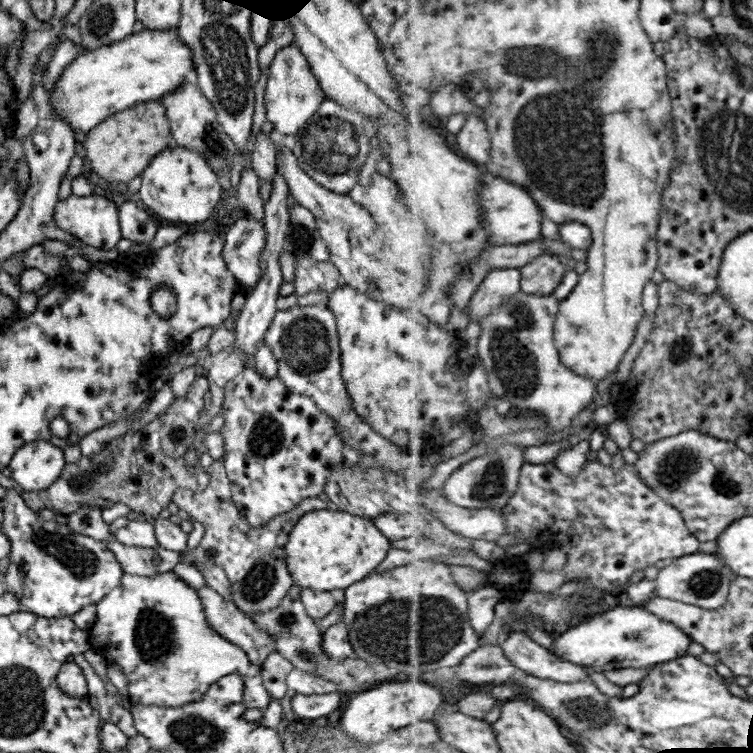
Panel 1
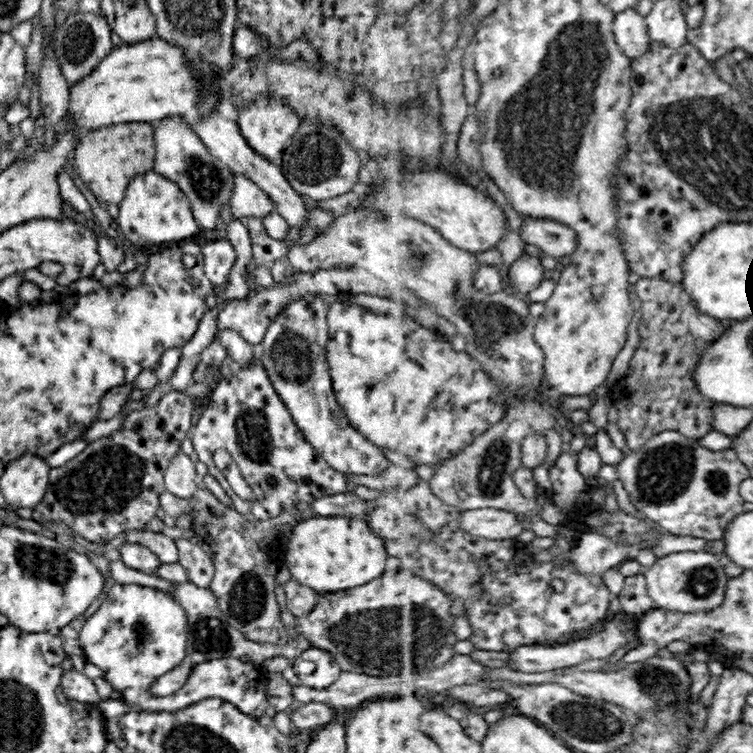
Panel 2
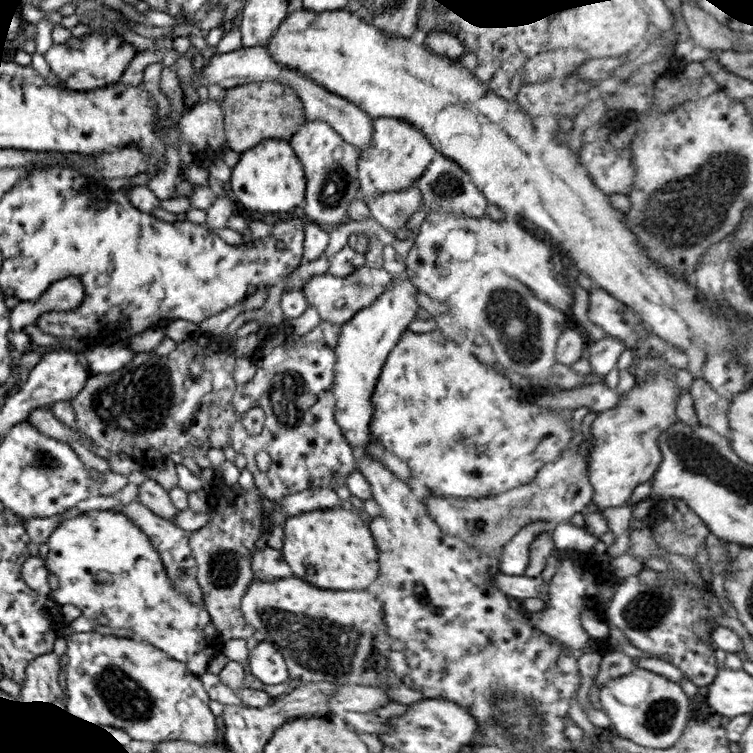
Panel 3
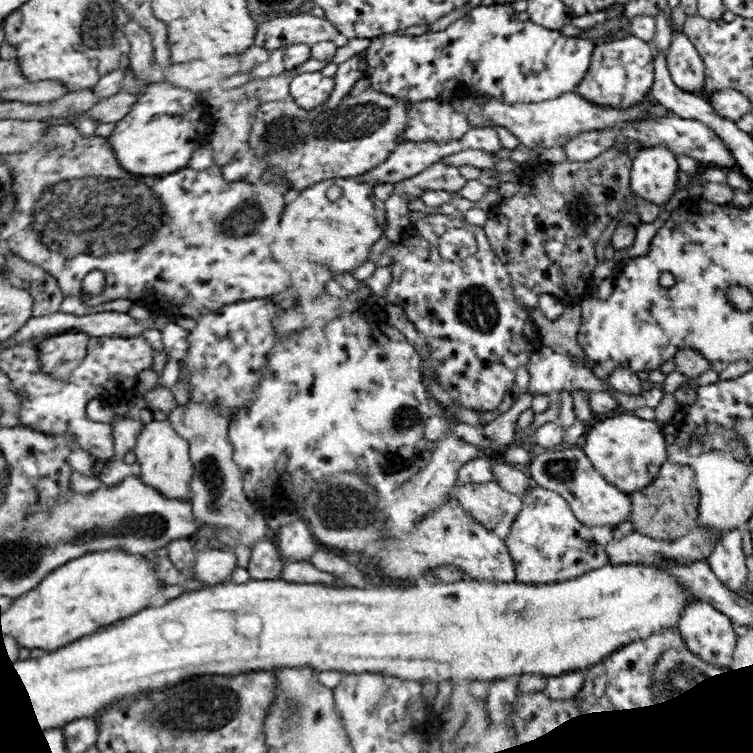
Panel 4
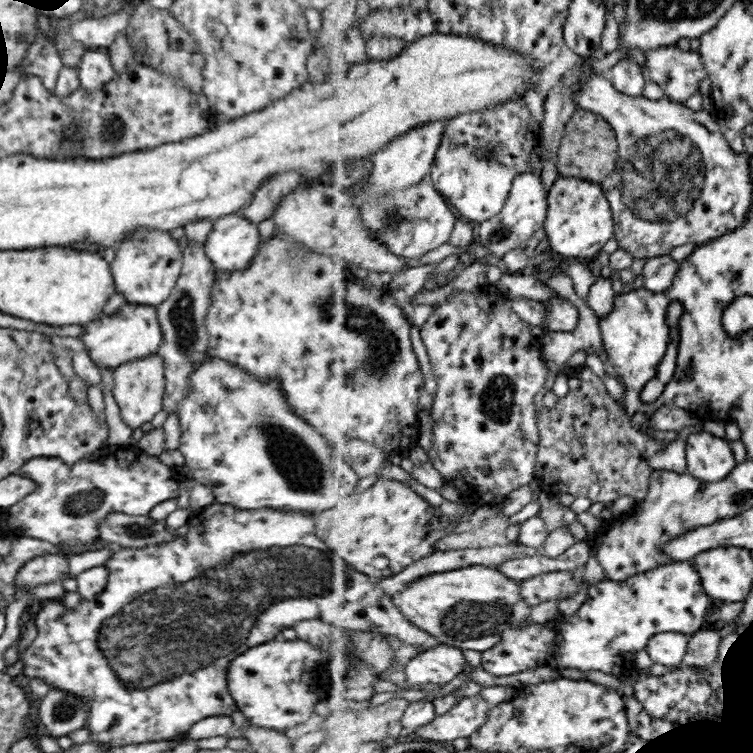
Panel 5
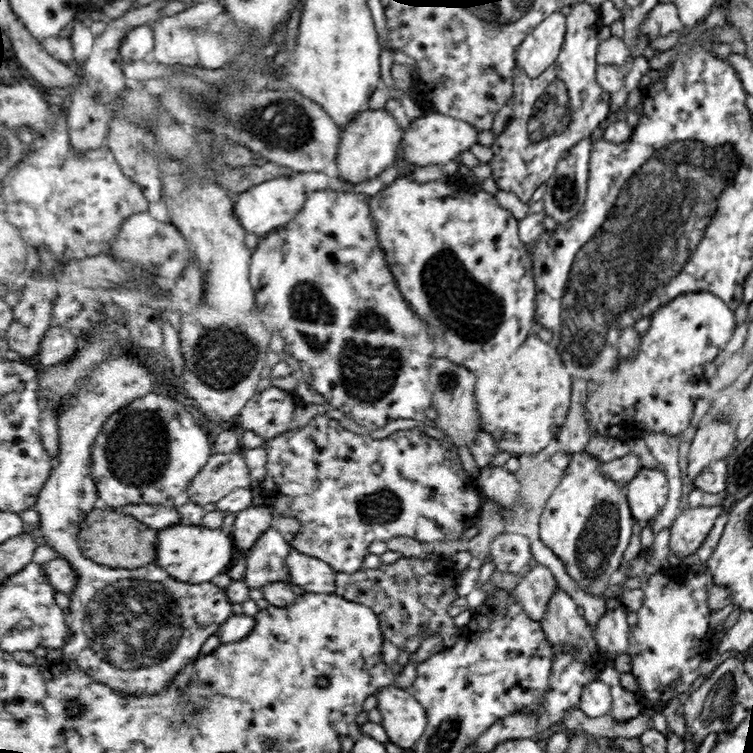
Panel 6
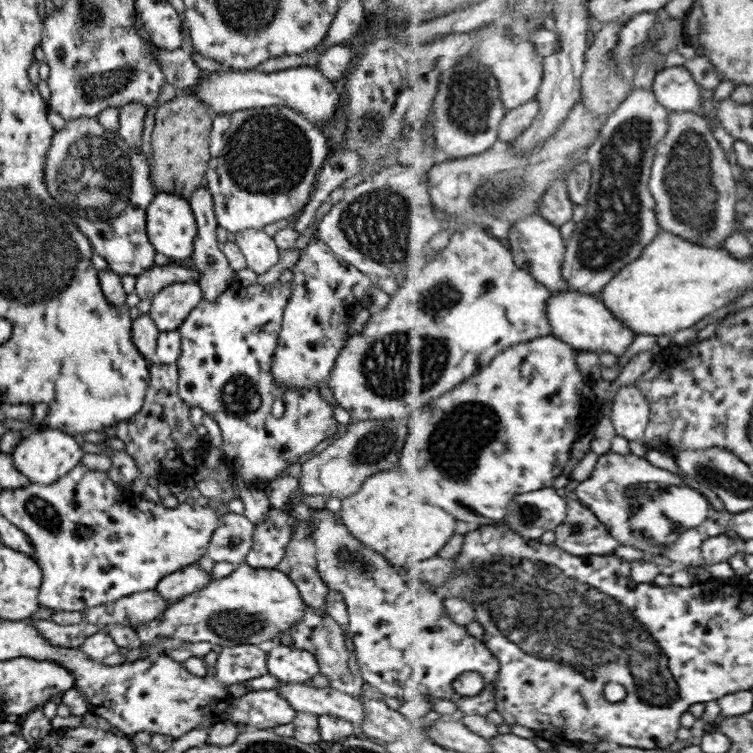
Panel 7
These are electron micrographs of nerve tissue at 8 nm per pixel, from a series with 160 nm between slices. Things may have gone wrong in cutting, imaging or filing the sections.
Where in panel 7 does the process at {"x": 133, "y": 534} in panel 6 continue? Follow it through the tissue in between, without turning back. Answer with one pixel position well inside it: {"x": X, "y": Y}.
{"x": 180, "y": 136}

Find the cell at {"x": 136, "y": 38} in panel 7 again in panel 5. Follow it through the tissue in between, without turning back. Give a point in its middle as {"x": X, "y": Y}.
{"x": 678, "y": 74}

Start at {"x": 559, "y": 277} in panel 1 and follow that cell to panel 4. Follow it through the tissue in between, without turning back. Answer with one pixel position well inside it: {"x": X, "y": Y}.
{"x": 264, "y": 562}

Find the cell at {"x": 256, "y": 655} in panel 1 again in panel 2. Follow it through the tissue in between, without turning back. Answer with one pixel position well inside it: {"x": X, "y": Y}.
{"x": 209, "y": 638}

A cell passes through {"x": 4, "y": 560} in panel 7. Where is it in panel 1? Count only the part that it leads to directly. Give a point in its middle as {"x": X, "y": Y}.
{"x": 53, "y": 572}

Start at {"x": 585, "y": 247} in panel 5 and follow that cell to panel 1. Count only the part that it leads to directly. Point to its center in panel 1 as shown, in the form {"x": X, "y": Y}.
{"x": 178, "y": 185}

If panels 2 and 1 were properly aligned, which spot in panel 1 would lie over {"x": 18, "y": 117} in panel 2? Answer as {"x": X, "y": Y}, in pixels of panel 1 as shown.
{"x": 41, "y": 99}

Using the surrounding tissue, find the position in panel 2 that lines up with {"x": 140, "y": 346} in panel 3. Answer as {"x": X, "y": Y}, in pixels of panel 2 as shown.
{"x": 91, "y": 424}

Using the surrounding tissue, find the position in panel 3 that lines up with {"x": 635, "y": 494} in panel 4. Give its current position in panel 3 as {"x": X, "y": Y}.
{"x": 289, "y": 145}

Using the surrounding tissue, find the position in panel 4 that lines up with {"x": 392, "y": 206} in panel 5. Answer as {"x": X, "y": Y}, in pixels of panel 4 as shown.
{"x": 456, "y": 528}

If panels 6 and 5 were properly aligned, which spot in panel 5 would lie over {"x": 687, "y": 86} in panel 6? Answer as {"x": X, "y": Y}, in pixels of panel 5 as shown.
{"x": 38, "y": 635}

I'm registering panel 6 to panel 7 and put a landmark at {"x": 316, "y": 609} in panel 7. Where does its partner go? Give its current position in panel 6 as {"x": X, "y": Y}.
{"x": 596, "y": 474}

